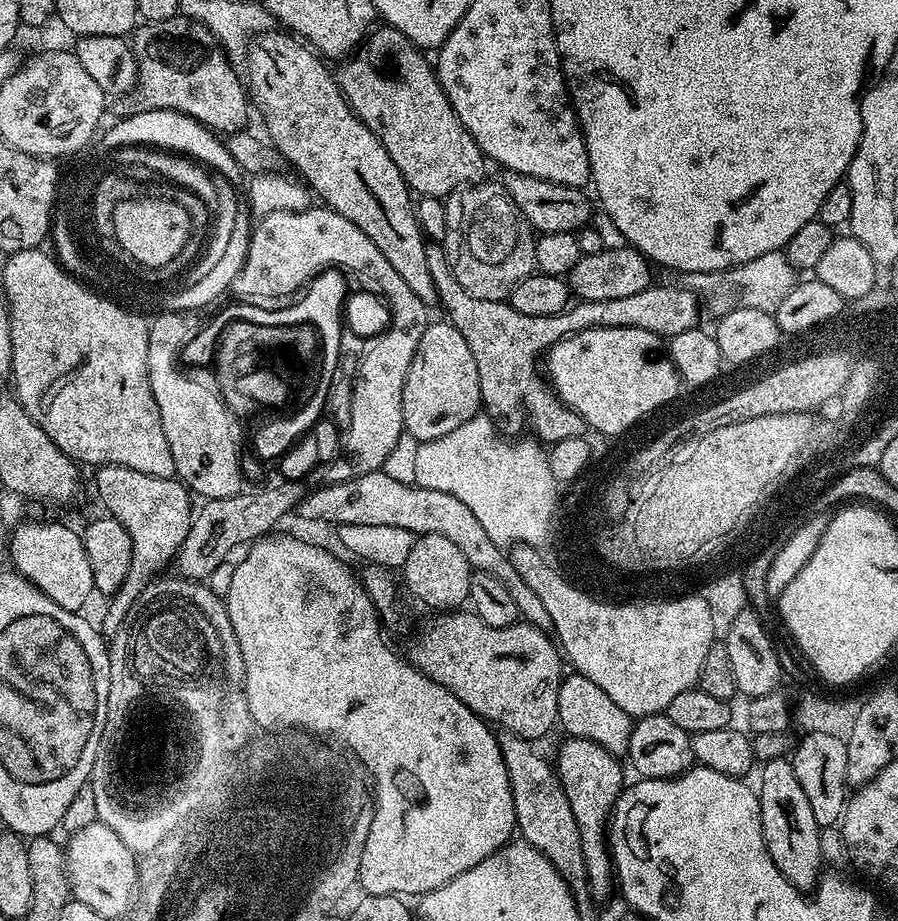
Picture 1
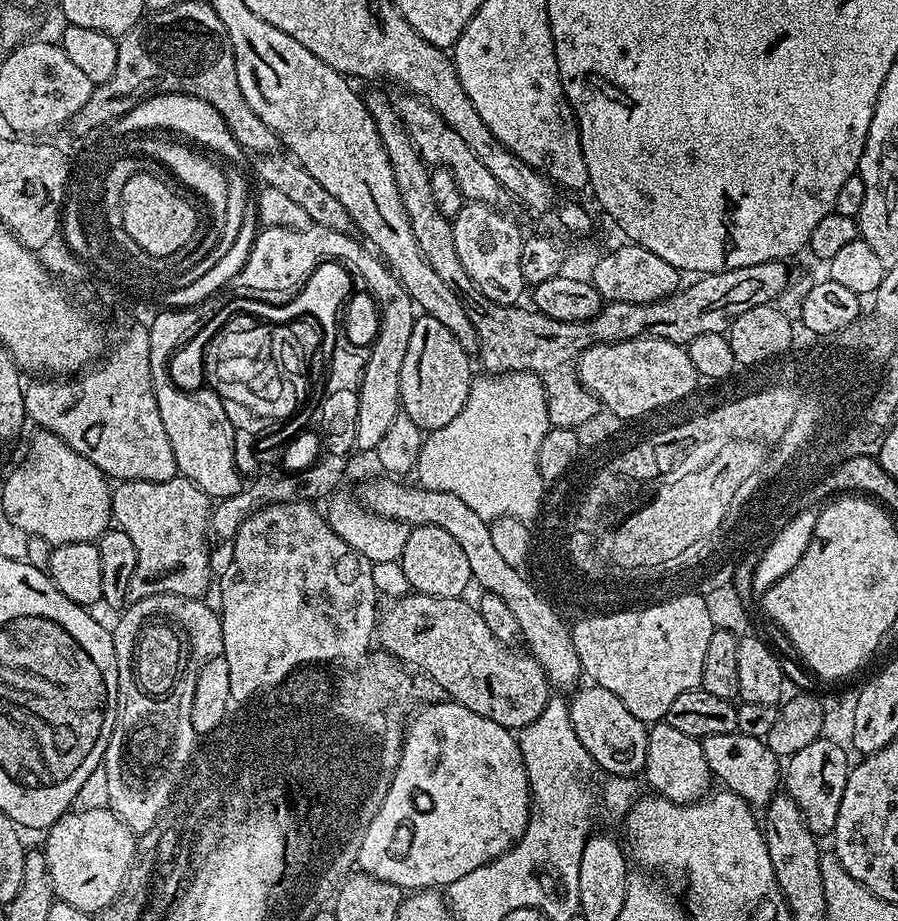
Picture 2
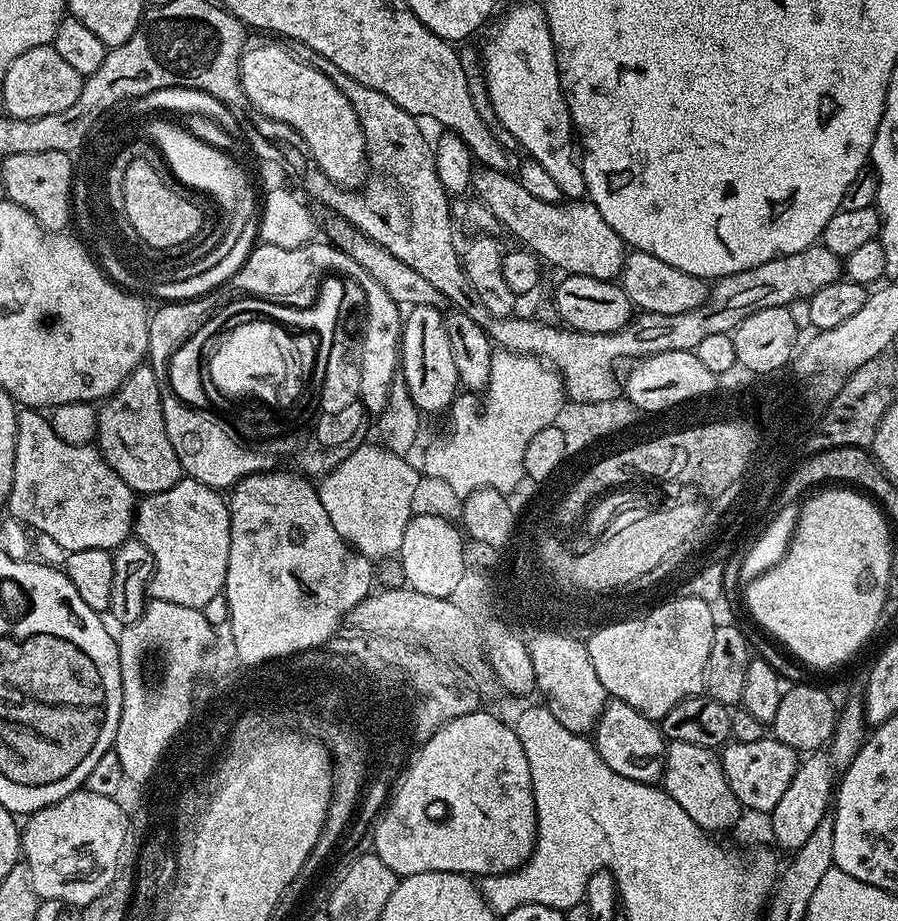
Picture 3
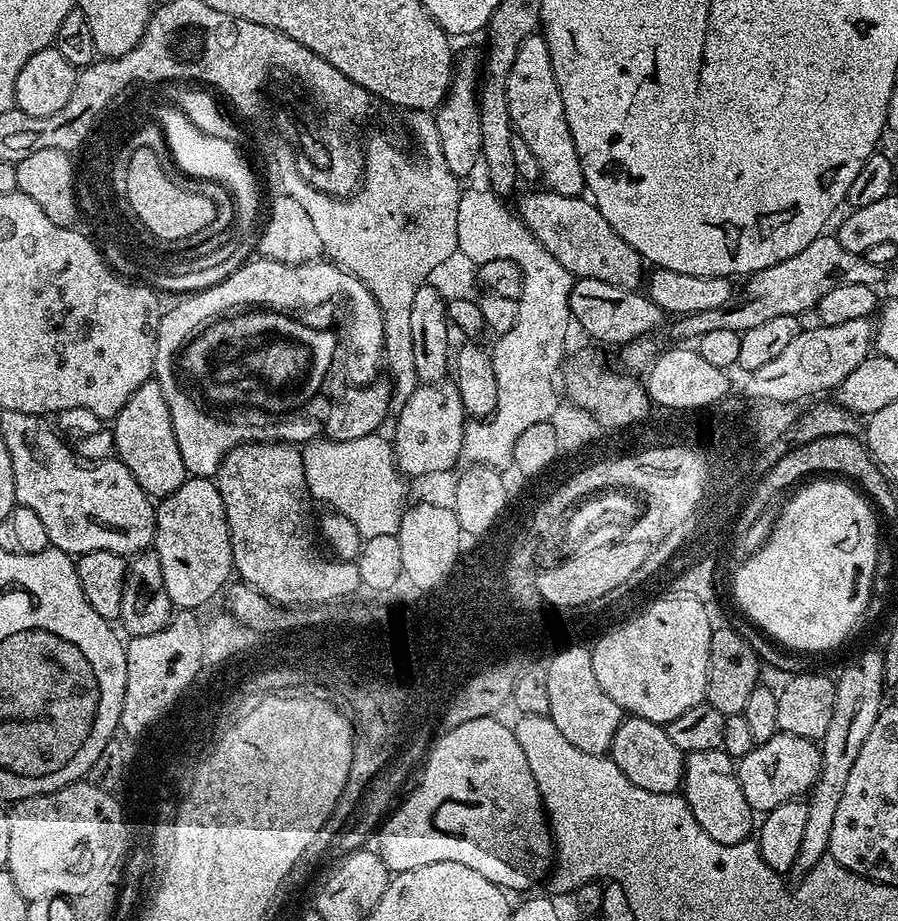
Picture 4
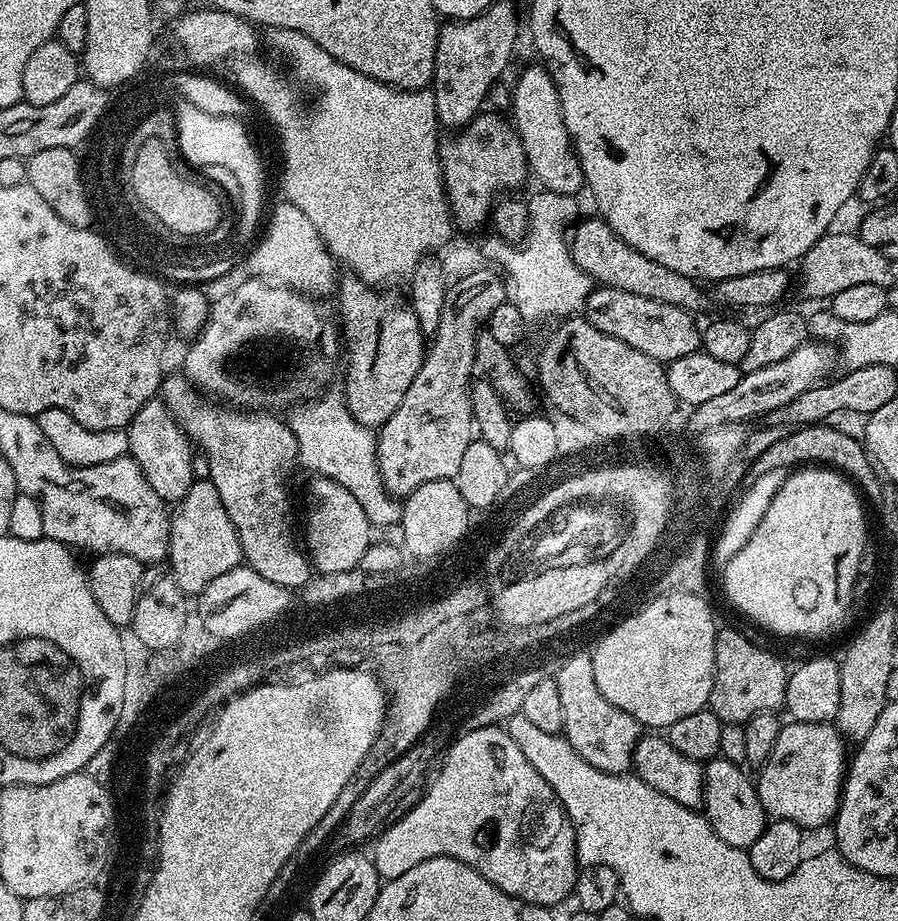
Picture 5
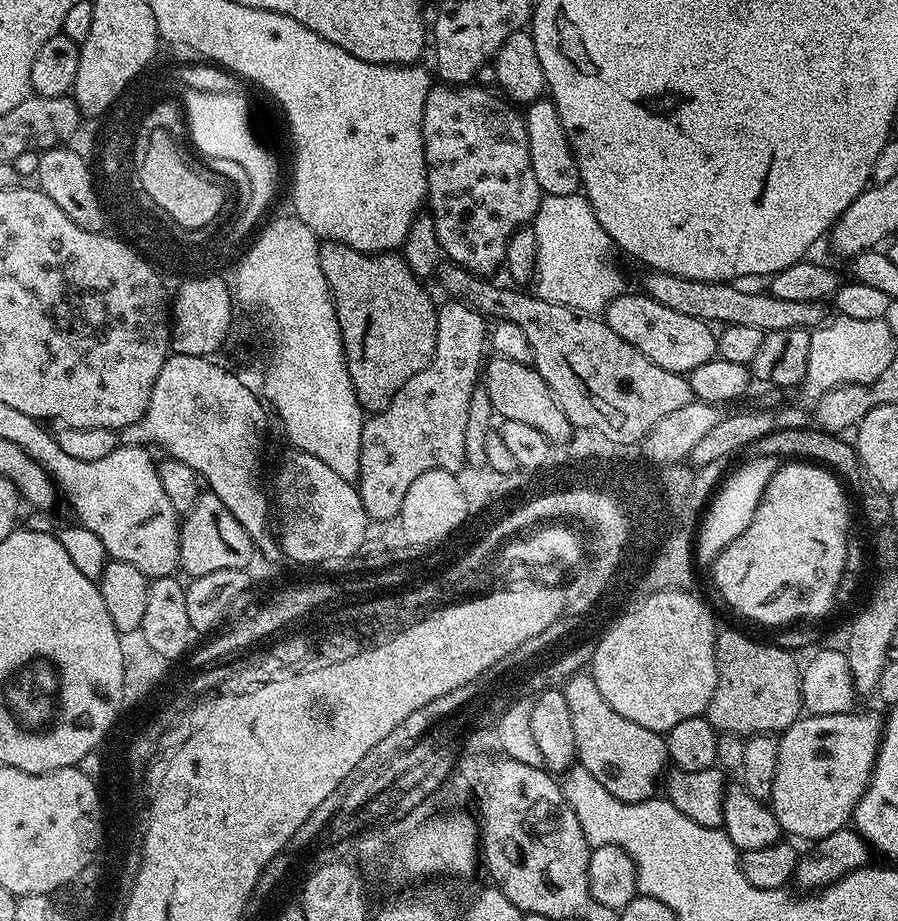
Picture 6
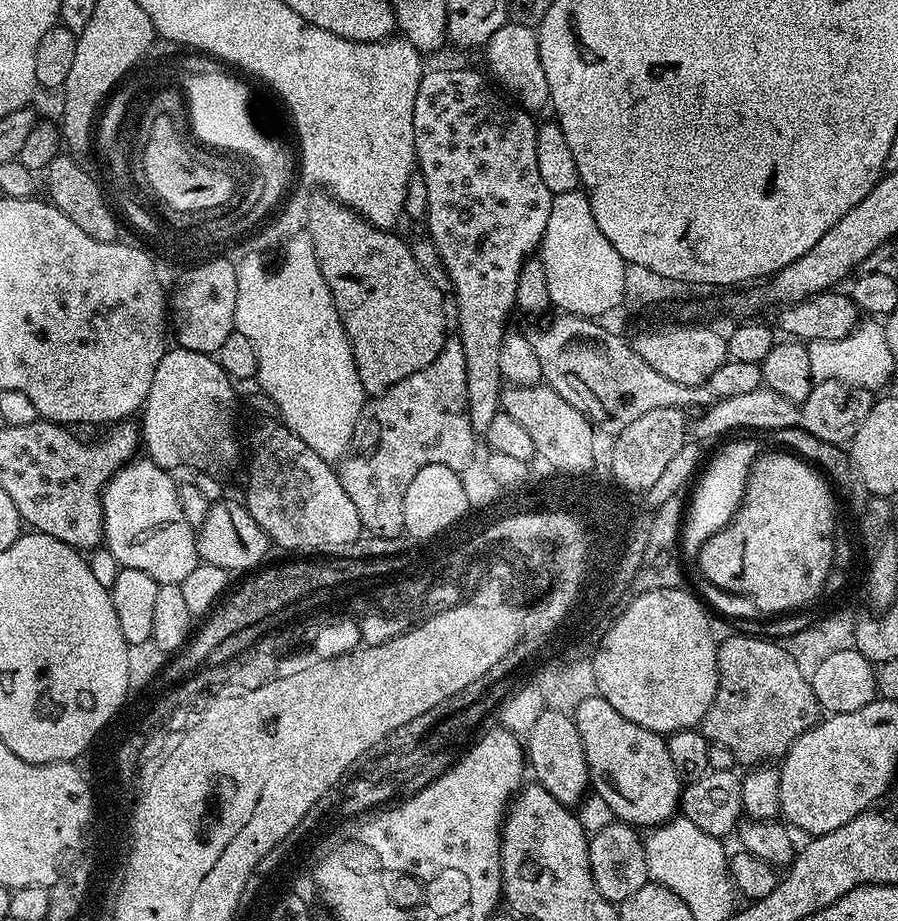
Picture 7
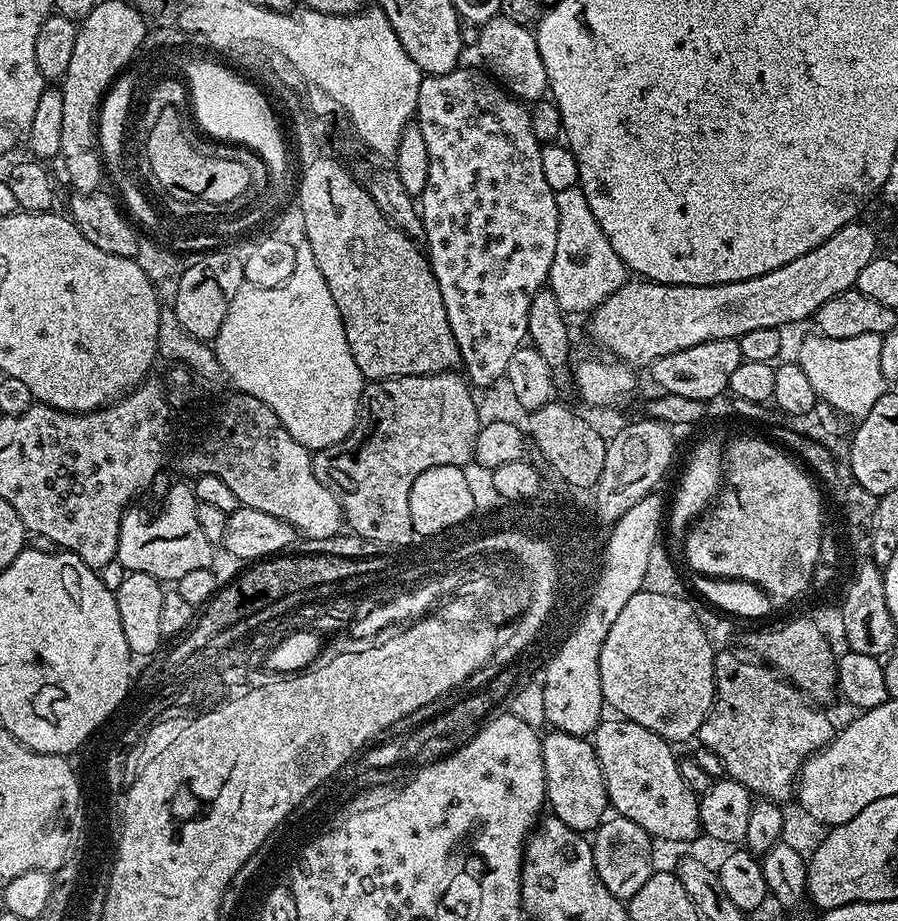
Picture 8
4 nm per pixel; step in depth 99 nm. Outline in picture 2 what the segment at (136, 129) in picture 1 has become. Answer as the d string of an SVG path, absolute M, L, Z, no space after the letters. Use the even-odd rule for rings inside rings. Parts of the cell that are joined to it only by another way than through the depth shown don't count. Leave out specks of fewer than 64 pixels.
M165 92L158 96L152 96L138 106L134 106L125 116L120 116L118 120L120 122L119 129L167 125L167 129L172 128L176 131L177 137L183 138L193 145L201 144L201 146L196 146L201 149L209 148L209 150L204 149L209 153L217 152L221 156L221 158L219 157L221 161L227 162L229 158L234 158L234 166L240 166L246 160L244 149L234 138L230 126L226 126L222 114L218 114L218 110L214 110L214 106L181 92Z

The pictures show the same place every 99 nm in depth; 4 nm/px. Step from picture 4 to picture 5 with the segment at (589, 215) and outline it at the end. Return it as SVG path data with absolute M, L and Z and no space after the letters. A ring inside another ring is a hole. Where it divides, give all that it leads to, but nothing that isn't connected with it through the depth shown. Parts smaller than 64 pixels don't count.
M582 220L575 225L576 233L574 228L570 236L572 257L576 265L597 285L626 290L626 294L642 294L642 298L654 298L654 302L666 302L687 312L699 313L704 296L700 293L701 285L697 281L686 278L686 274L678 274L678 270L666 270L666 266L654 262L654 258L646 258L646 254L638 254L634 246L614 234L605 220Z

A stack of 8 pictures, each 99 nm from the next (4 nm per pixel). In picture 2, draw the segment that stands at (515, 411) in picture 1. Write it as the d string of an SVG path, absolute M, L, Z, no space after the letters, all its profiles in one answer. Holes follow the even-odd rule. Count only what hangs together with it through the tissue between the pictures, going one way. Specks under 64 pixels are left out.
M380 92L367 93L364 96L364 105L368 107L369 114L374 118L378 126L378 134L382 138L382 146L390 158L390 166L394 170L394 182L398 184L398 194L402 198L402 206L410 220L410 230L414 230L414 238L426 262L458 294L458 298L466 306L466 314L470 314L470 322L474 322L474 330L478 330L478 357L484 363L483 371L488 374L499 374L502 372L532 372L539 378L544 387L546 402L548 403L548 422L553 428L574 428L577 429L584 422L594 418L598 409L598 402L595 396L589 395L582 386L580 376L576 373L576 365L580 356L590 346L595 344L614 344L617 340L633 340L639 336L653 336L669 340L675 344L688 345L698 334L727 333L732 327L732 321L736 320L746 310L754 310L754 306L762 306L779 301L780 297L787 290L790 277L788 277L788 264L782 260L771 260L770 262L758 262L758 266L742 266L725 272L709 272L701 275L692 285L681 287L679 292L654 302L639 304L638 302L608 302L601 307L599 314L589 320L582 322L558 322L546 314L537 312L531 307L517 306L515 304L499 304L490 302L490 298L483 296L470 282L470 274L462 267L462 262L454 250L454 234L452 233L452 220L438 210L438 202L434 202L434 194L430 190L430 168L421 160L410 134L405 130L404 124L400 121L400 115L396 112L396 105L390 99L387 100Z

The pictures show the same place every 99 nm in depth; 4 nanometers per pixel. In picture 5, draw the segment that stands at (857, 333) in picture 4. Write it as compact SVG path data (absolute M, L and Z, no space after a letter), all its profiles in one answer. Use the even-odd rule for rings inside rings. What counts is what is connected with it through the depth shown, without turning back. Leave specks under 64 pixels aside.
M809 342L798 346L790 358L782 358L782 362L774 362L774 366L762 366L762 370L743 373L738 386L732 387L726 394L695 405L693 412L696 413L689 418L688 428L692 432L716 432L728 423L735 426L742 422L752 422L755 416L767 418L774 410L794 402L798 394L825 381L832 374L830 372L835 364L838 364L838 352L831 343Z

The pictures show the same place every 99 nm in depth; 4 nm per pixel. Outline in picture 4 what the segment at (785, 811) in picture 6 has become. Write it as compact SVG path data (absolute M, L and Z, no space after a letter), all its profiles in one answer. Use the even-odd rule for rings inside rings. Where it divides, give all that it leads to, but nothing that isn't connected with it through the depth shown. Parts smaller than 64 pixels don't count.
M778 731L774 738L756 745L750 754L740 759L736 777L750 802L753 813L763 814L782 806L787 800L795 800L812 791L820 772L821 749L817 741L798 738L794 734Z

